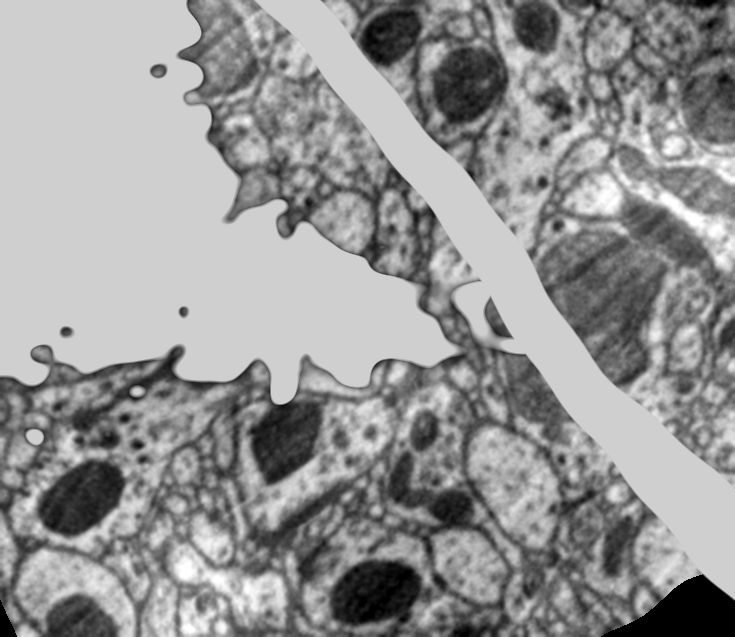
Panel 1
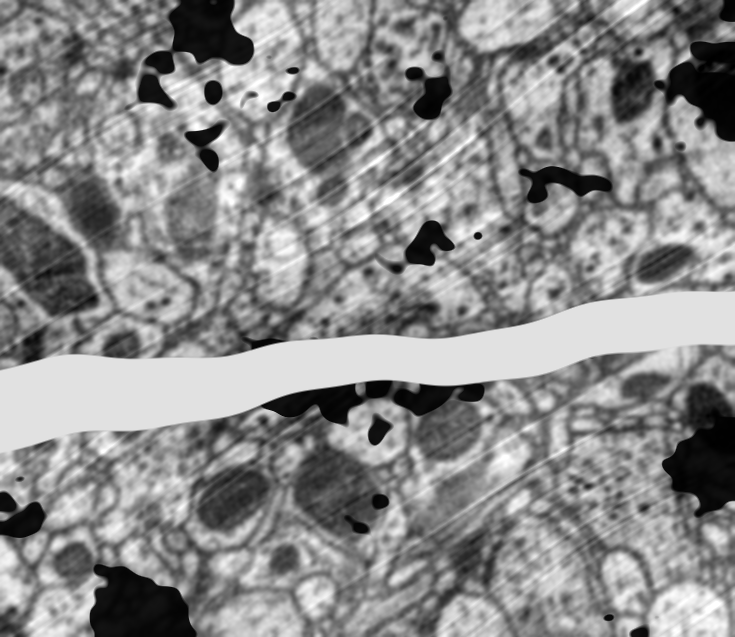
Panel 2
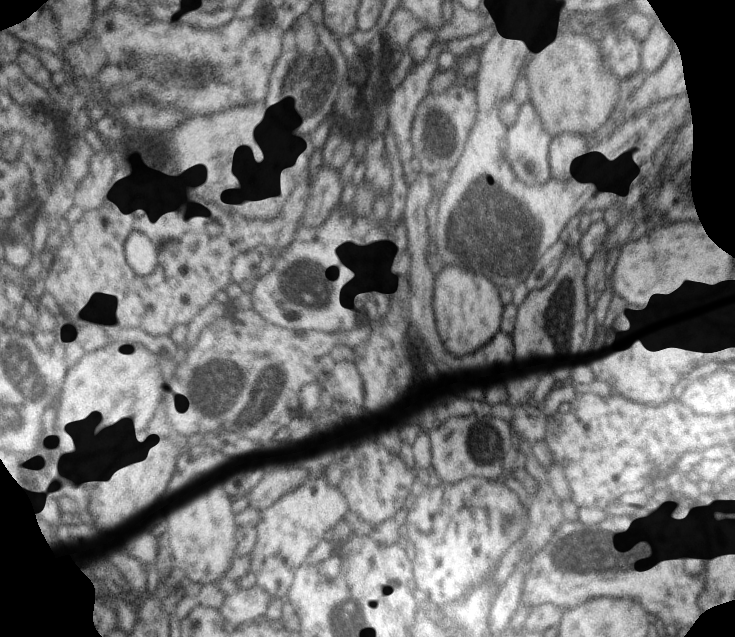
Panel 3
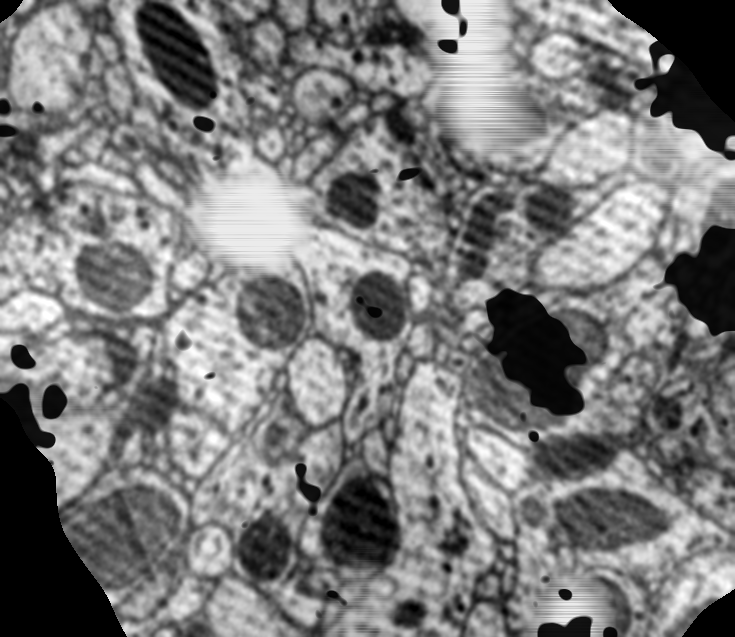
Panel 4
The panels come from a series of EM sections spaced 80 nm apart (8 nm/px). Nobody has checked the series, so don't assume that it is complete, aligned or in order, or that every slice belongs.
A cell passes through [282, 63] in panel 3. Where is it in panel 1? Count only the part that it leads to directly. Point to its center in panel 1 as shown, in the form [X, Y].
[593, 152]

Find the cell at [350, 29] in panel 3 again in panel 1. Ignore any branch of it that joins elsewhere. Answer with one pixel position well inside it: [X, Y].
[609, 37]

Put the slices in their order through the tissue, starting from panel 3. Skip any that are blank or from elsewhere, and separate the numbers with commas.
3, 2, 4, 1

